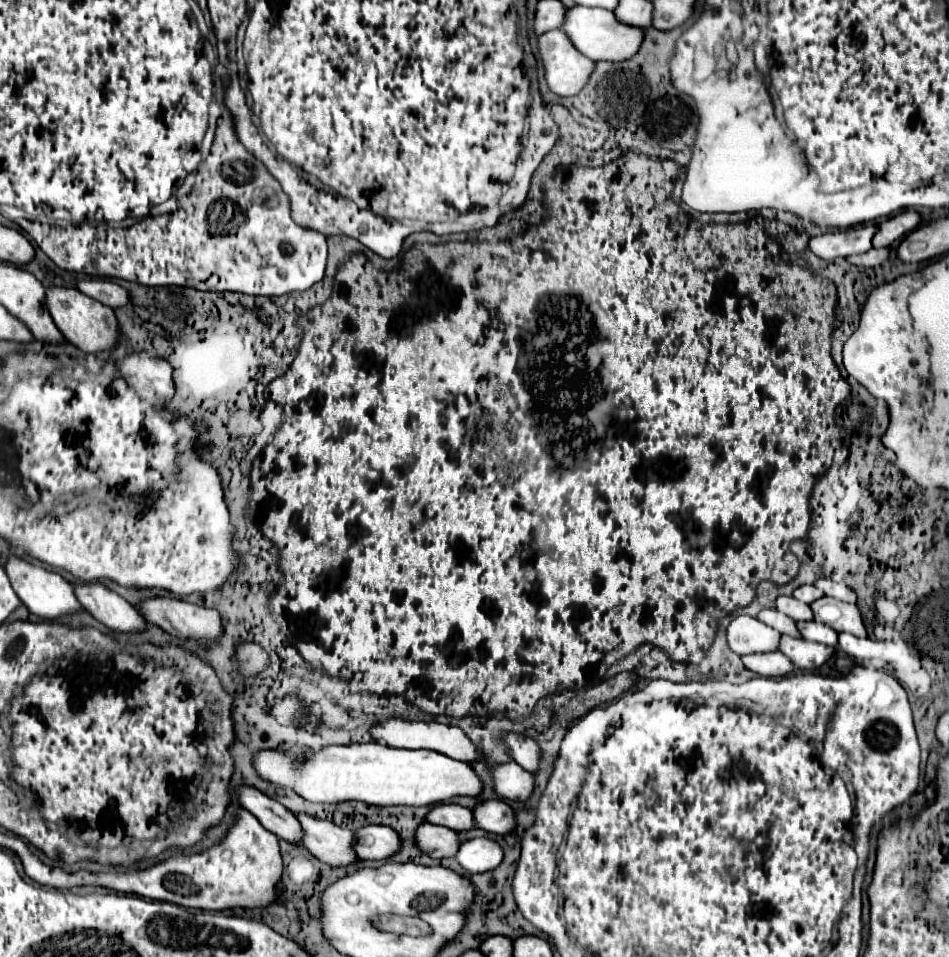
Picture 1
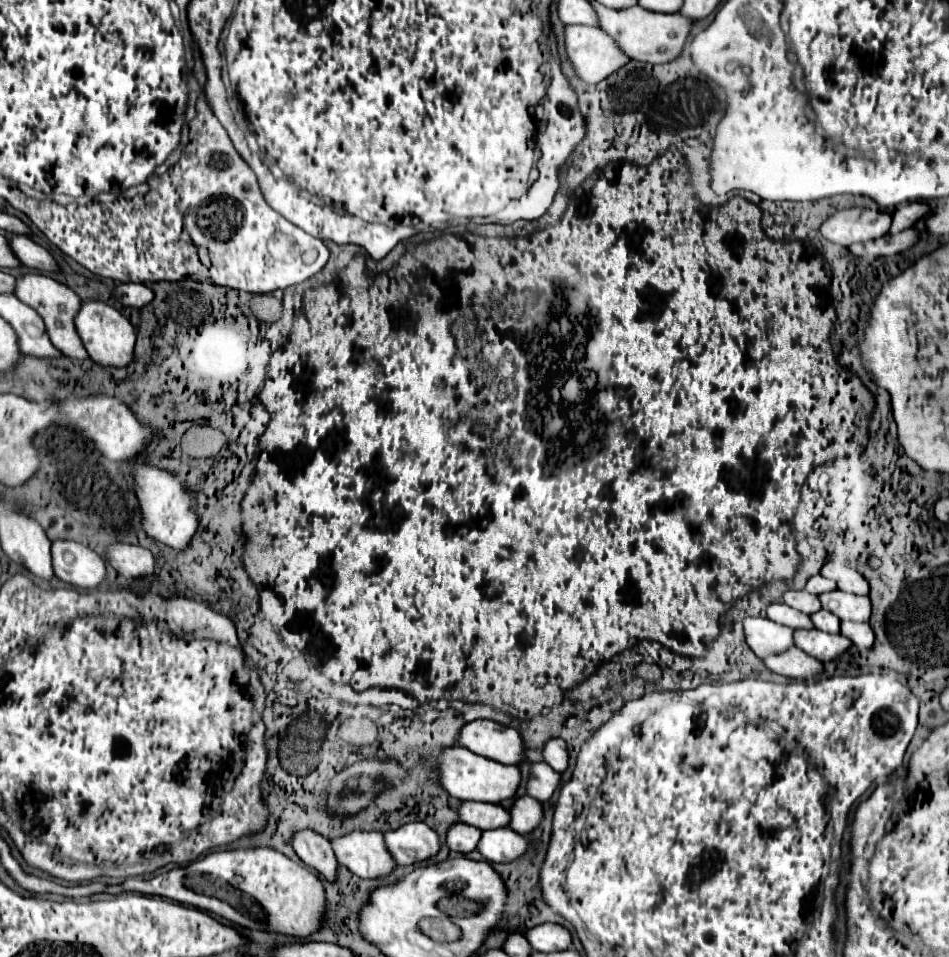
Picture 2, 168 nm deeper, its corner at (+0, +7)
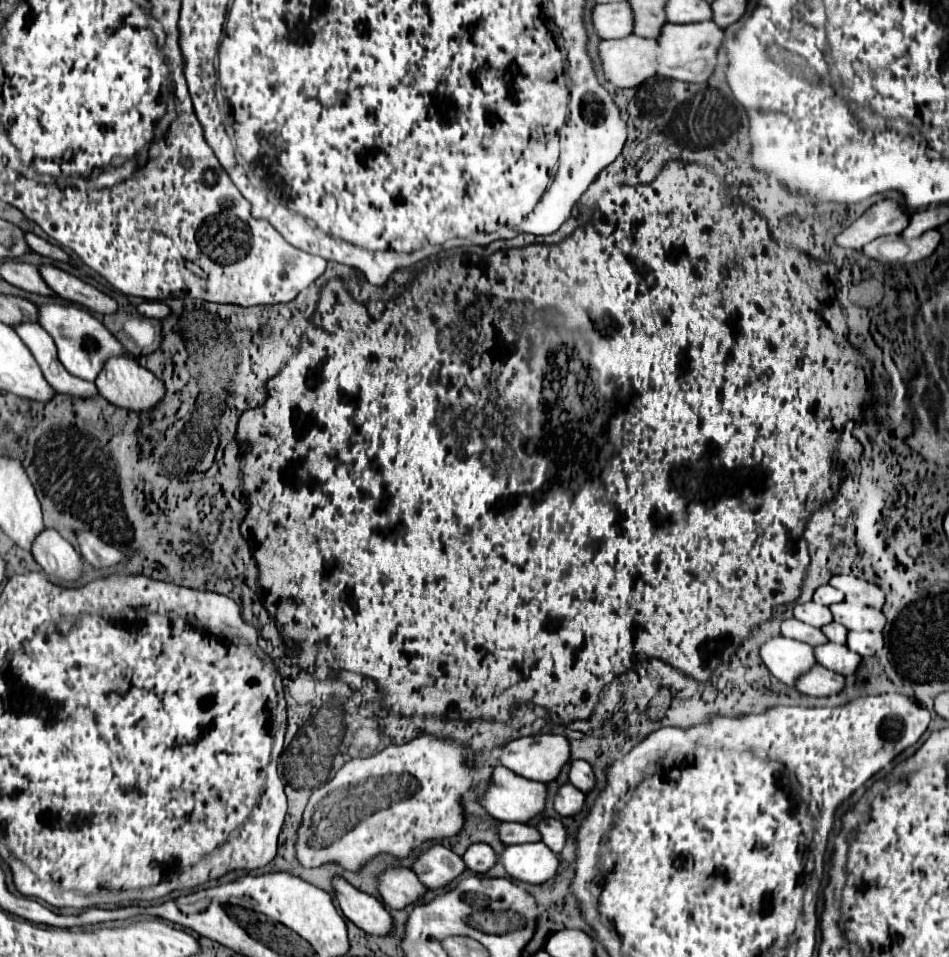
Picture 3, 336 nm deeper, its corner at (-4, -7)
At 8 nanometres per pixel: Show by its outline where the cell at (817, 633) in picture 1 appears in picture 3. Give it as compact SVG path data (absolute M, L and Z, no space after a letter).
M831 622L827 626L821 628L821 632L831 640L831 642L837 642L837 644L845 644L845 638L847 638L847 628L837 624L837 622Z

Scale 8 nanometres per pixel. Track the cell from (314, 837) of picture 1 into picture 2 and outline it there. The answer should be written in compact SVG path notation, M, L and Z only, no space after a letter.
M351 832L331 844L337 862L361 878L383 878L397 868L381 832Z

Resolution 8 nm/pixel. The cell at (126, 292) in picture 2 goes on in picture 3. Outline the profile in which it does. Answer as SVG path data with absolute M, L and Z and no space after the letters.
M141 302L137 310L139 310L141 316L157 318L157 320L161 320L161 318L165 318L169 314L169 306L163 304L163 302Z

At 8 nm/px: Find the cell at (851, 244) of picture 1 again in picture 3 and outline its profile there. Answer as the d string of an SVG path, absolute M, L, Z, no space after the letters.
M881 200L873 204L863 216L859 216L851 226L847 226L835 238L835 244L841 248L861 250L875 238L901 234L907 228L907 222L909 216L893 200Z

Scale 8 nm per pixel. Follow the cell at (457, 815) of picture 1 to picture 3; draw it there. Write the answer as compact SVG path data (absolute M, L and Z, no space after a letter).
M499 822L497 834L503 844L525 844L525 842L539 842L539 832L535 826L519 824L519 822Z

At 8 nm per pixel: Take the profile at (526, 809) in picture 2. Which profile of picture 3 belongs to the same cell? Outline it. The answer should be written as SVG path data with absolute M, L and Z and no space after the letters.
M543 818L537 824L537 830L541 834L541 842L545 842L555 854L561 852L563 844L565 844L565 828L559 820L555 818Z

